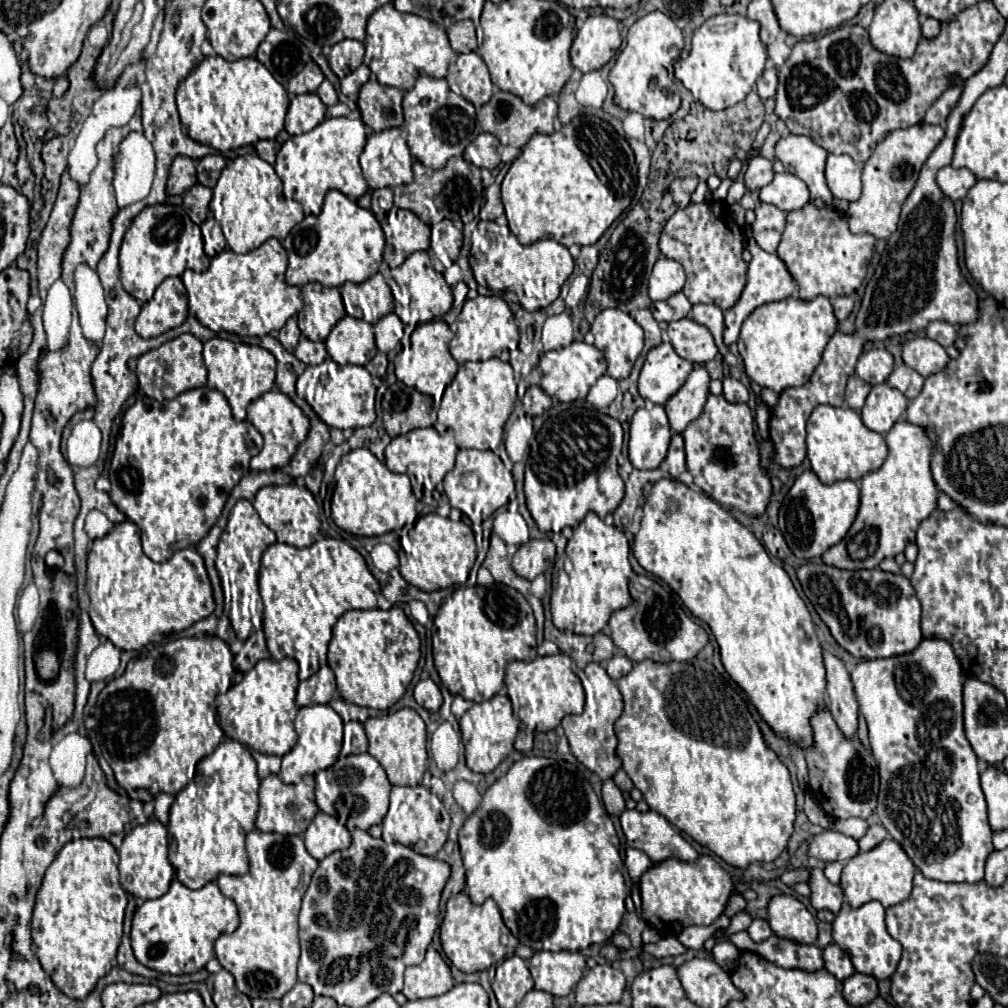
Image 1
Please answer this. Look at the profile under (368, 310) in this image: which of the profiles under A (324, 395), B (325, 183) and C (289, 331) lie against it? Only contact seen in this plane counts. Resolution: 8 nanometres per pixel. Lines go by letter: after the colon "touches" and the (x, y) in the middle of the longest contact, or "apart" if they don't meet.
A: apart
B: apart
C: apart

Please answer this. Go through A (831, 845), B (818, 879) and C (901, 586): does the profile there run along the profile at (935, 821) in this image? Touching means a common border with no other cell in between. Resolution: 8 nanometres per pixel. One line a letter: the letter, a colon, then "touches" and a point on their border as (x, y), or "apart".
A: apart
B: apart
C: touches (893, 655)

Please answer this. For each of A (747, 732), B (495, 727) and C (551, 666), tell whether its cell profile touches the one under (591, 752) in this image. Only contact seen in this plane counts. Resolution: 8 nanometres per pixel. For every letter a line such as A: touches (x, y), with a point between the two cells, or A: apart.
A: touches (615, 722)
B: apart
C: touches (583, 704)

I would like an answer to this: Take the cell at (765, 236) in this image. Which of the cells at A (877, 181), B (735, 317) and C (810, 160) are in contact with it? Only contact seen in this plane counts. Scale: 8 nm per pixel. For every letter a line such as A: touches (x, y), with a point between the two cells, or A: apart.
A: apart
B: touches (760, 247)
C: apart

